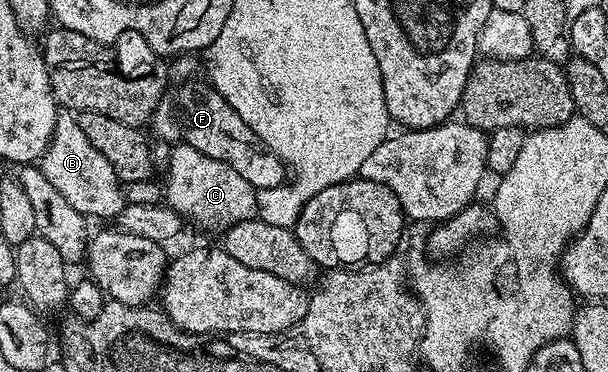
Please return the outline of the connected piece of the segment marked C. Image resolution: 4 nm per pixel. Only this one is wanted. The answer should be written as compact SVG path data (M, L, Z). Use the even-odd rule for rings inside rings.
M184 143L172 146L170 151L171 156L167 159L165 203L166 206L172 207L178 215L182 215L188 224L196 223L197 226L204 227L207 231L222 233L241 221L256 218L256 188L251 187L249 181L245 181L245 177L241 177L241 173L237 173L237 169L233 169L228 163L222 163L213 157L205 157L205 153Z

